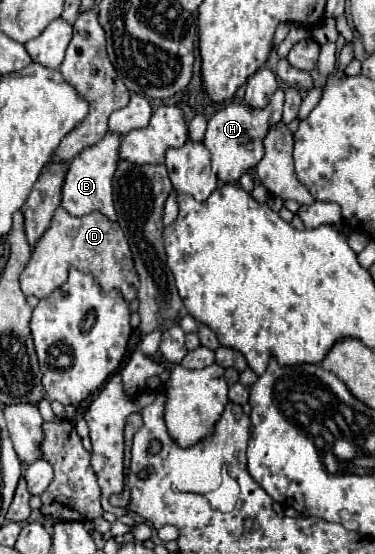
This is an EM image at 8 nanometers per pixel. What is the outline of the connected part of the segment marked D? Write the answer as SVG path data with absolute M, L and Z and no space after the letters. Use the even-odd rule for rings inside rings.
M58 208L54 212L50 228L44 232L40 242L36 244L28 266L20 274L22 292L26 296L46 298L68 280L70 268L90 274L102 292L120 290L126 302L132 302L136 298L140 278L134 268L130 246L118 222L108 220L102 212L92 212L82 218L76 218L64 212L64 208Z

